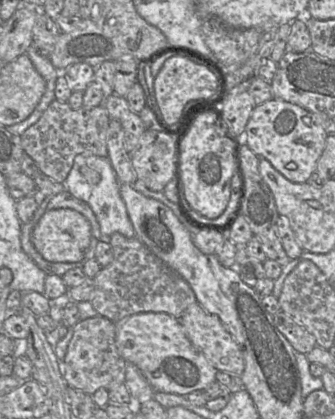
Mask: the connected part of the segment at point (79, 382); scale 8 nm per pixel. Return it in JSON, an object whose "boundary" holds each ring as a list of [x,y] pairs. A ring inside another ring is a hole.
{"boundary":[[[96,316],[78,321],[72,328],[72,337],[62,362],[62,375],[70,388],[93,395],[98,389],[111,388],[125,381],[126,361],[120,356],[115,343],[115,323]]]}

